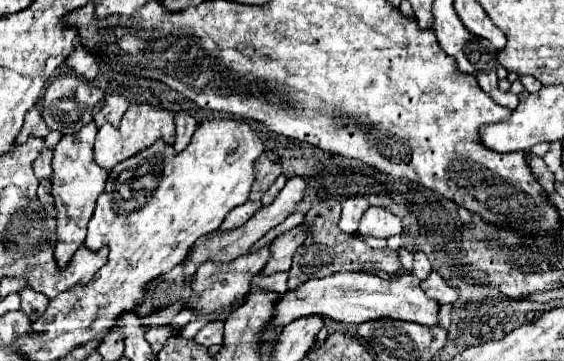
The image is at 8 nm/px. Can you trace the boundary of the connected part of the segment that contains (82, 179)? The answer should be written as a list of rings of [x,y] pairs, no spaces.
[[[95,120],[85,124],[75,134],[65,134],[55,148],[53,156],[53,190],[51,196],[55,200],[57,210],[57,244],[55,244],[55,260],[59,266],[65,266],[71,260],[71,254],[85,242],[87,236],[87,222],[95,210],[95,200],[105,188],[105,180],[109,176],[107,170],[97,166],[93,158],[93,140],[97,134]]]

